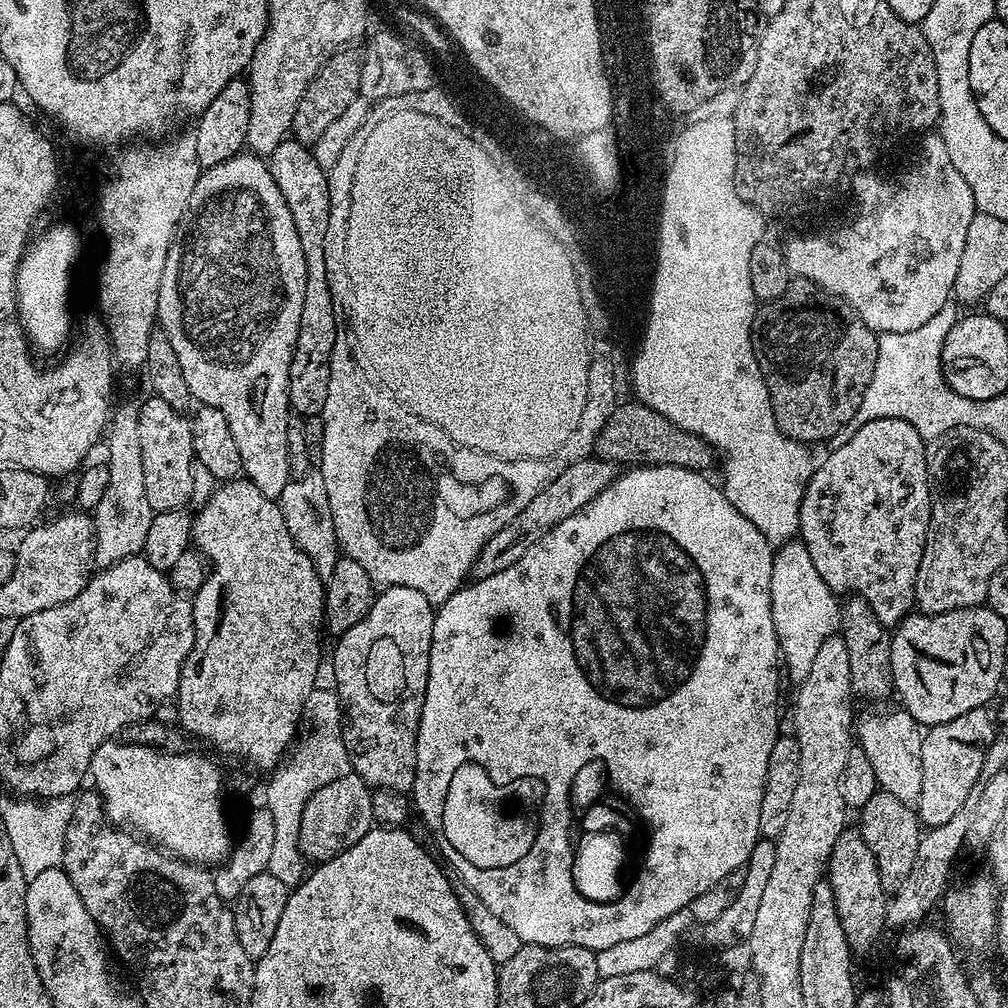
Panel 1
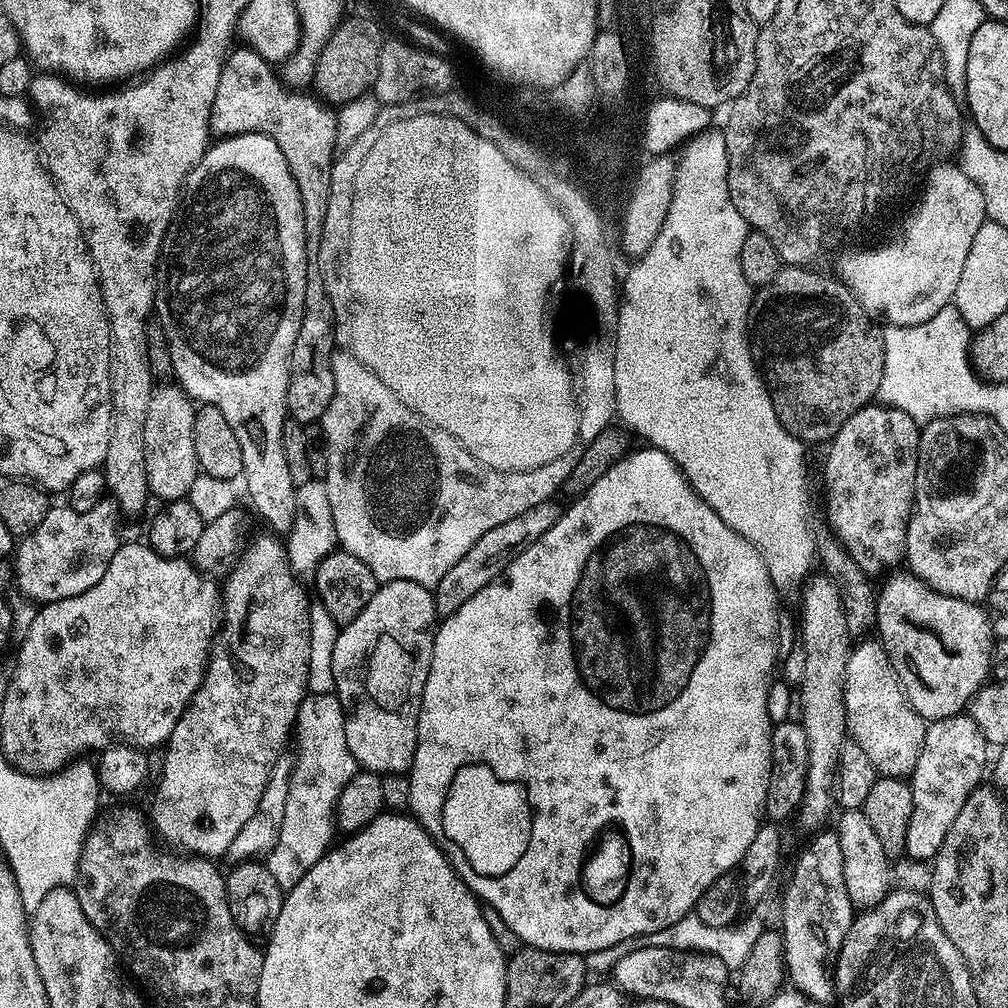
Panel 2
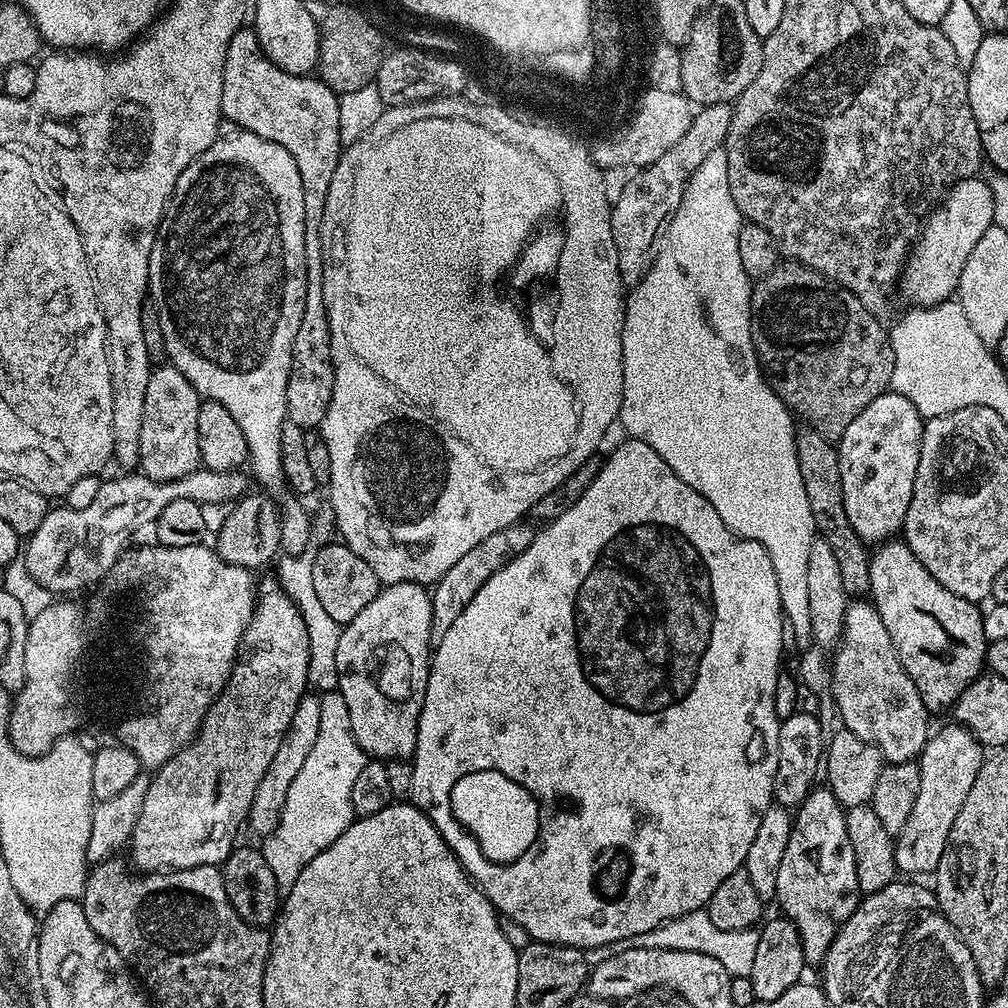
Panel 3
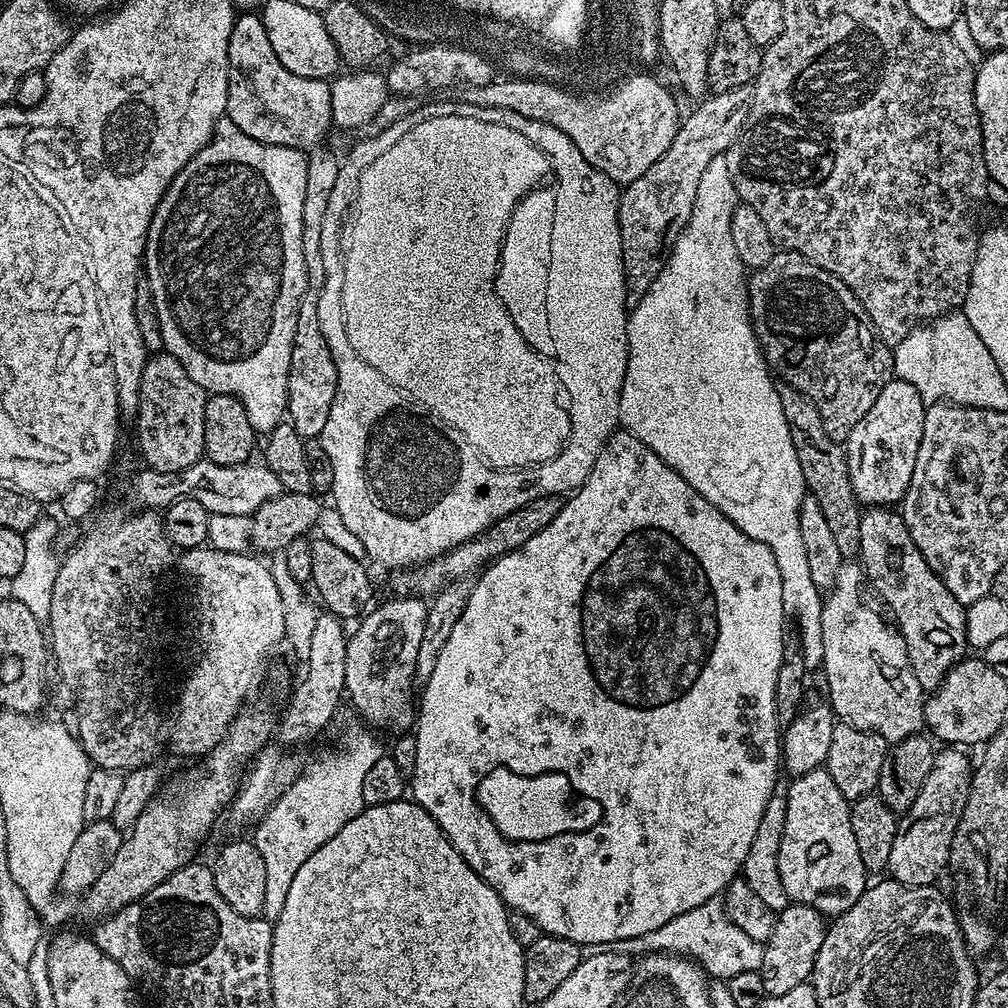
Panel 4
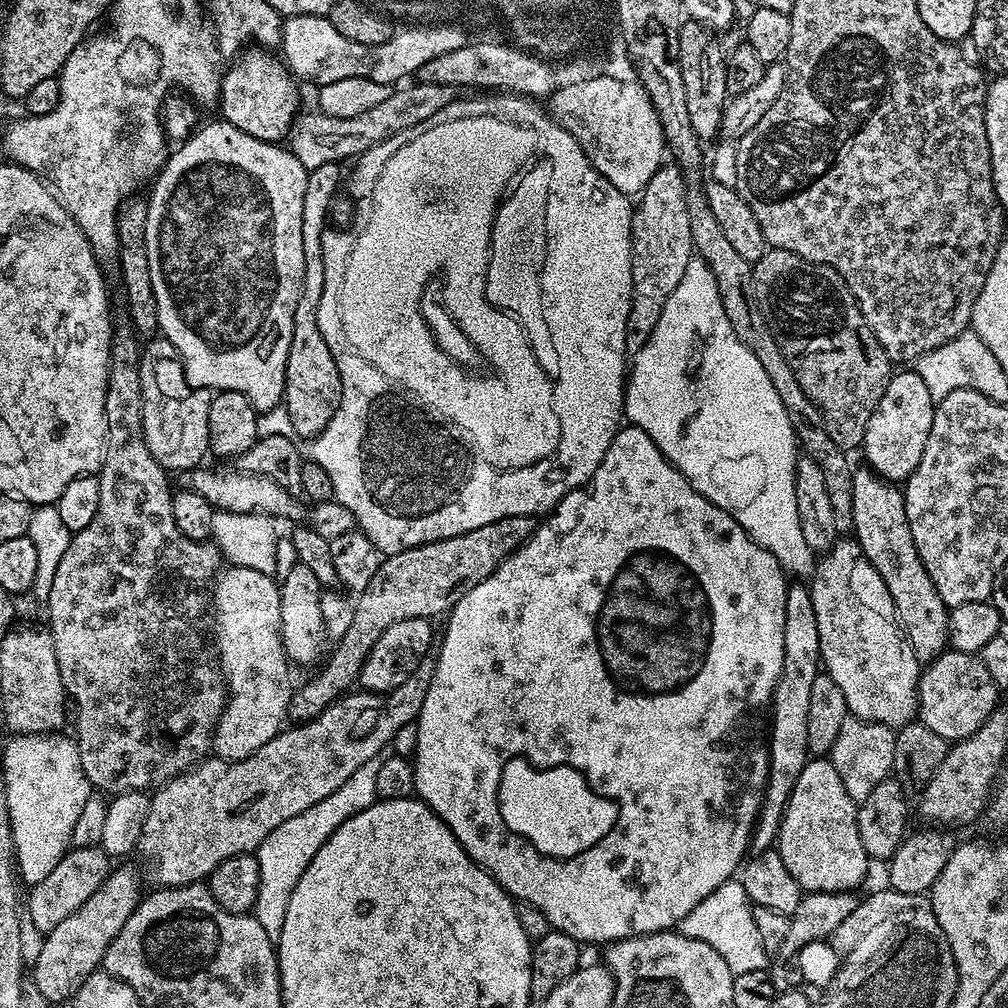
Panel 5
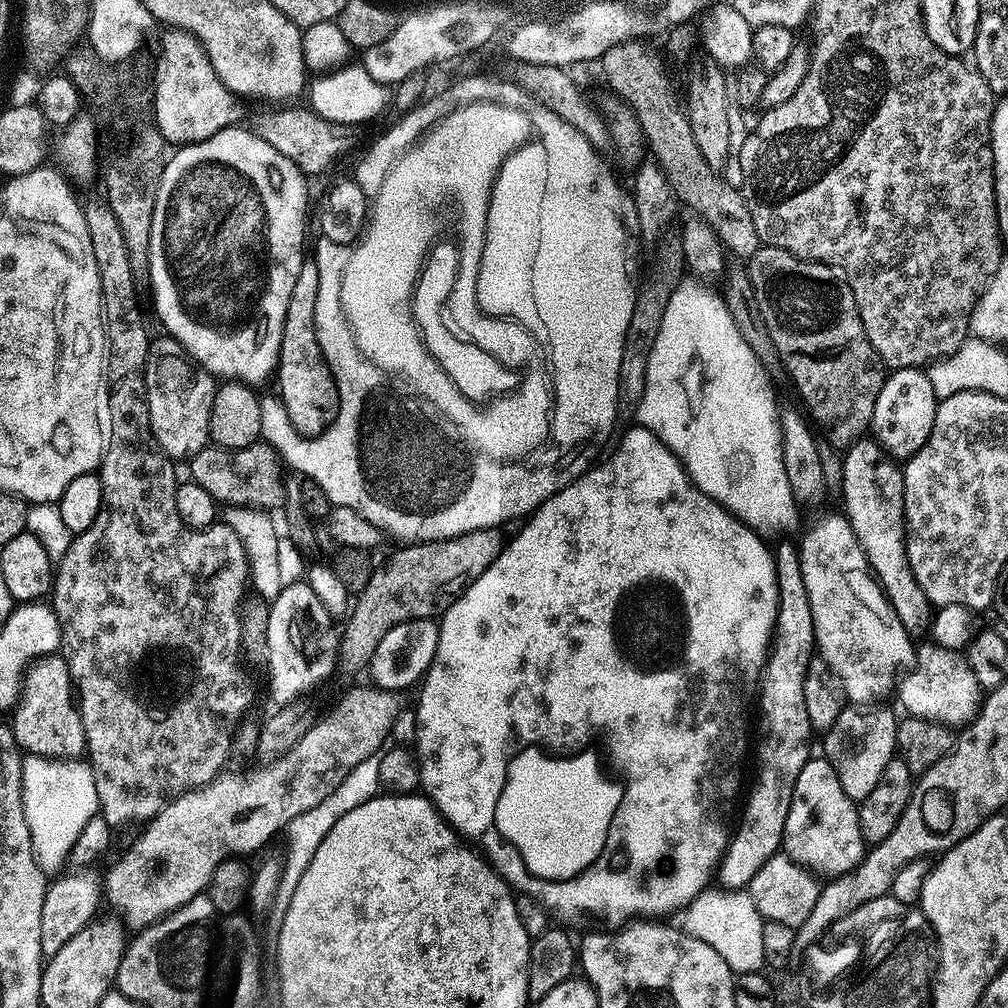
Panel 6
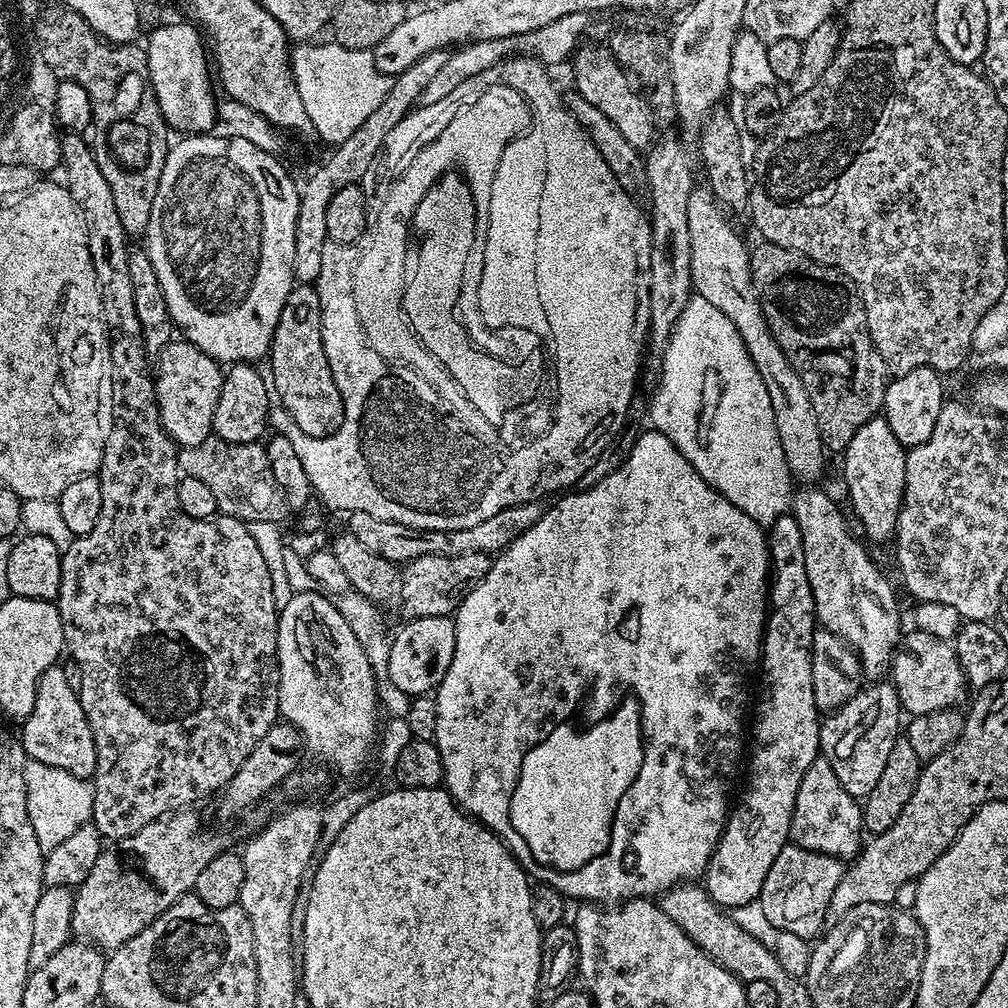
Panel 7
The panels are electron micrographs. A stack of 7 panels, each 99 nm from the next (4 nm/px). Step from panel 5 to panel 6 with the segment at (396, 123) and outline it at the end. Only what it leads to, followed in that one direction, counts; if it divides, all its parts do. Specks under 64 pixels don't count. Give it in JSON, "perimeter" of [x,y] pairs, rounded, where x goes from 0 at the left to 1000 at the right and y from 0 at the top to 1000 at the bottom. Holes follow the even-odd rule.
{"perimeter":[[[286,107],[274,111],[261,121],[256,131],[304,175],[321,170],[335,155],[349,148],[355,139],[350,124],[327,122],[308,107]]]}

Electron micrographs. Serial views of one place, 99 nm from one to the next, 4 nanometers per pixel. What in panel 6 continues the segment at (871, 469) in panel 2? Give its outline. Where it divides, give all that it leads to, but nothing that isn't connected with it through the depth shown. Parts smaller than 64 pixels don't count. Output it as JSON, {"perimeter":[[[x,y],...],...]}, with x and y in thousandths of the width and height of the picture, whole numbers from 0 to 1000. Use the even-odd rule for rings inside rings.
{"perimeter":[[[913,365],[888,366],[878,376],[875,387],[871,391],[871,399],[867,399],[864,436],[868,437],[882,453],[893,458],[901,457],[908,448],[915,446],[915,442],[923,435],[927,427],[930,400],[927,383],[923,383],[920,368]]]}

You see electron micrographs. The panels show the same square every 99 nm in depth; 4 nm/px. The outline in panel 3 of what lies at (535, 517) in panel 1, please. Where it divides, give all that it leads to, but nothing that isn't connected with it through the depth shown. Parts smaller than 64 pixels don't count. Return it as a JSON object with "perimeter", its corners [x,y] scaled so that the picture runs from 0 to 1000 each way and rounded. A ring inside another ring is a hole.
{"perimeter":[[[513,518],[498,526],[491,527],[485,533],[478,535],[465,549],[458,550],[450,558],[442,569],[430,580],[427,590],[428,601],[428,635],[430,640],[437,639],[443,625],[449,621],[451,614],[465,599],[467,593],[494,567],[500,561],[504,561],[514,550],[522,546],[529,537],[532,526],[524,518]]]}

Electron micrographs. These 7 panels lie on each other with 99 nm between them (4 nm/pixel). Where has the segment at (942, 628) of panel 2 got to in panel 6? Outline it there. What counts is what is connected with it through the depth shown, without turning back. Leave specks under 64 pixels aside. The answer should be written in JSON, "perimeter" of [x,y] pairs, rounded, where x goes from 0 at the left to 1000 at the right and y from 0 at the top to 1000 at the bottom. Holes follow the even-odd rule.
{"perimeter":[[[864,435],[849,438],[836,449],[835,455],[836,511],[841,513],[843,522],[859,550],[862,563],[872,575],[877,590],[887,601],[891,617],[895,617],[902,631],[912,633],[916,627],[918,630],[924,624],[927,600],[908,575],[907,565],[901,557],[897,517],[897,469],[886,459],[881,449]]]}

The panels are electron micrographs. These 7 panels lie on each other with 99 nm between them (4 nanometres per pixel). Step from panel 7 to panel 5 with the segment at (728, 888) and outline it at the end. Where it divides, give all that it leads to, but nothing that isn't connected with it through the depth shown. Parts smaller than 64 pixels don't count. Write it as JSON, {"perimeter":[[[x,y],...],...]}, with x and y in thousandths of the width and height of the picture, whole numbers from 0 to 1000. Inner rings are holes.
{"perimeter":[[[798,577],[782,579],[780,589],[780,621],[778,622],[778,652],[776,665],[766,686],[764,699],[764,733],[762,736],[762,780],[758,784],[758,797],[750,820],[746,822],[744,841],[747,846],[761,845],[771,836],[774,813],[782,799],[792,768],[802,759],[804,747],[800,732],[800,708],[804,708],[804,684],[808,673],[814,670],[812,613],[808,610],[808,597],[803,580]]]}

